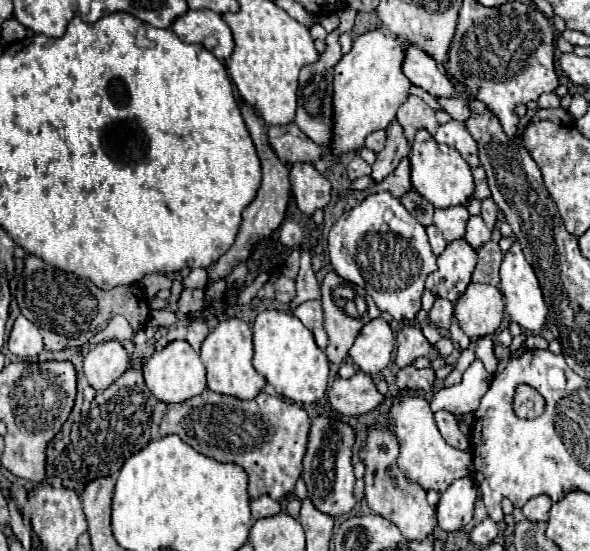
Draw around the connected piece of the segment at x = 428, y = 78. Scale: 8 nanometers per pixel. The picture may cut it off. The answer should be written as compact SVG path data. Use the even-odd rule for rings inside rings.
M408 45L404 49L402 71L410 79L410 83L422 87L434 97L458 97L458 91L454 89L452 81L438 69L438 63L414 45Z

